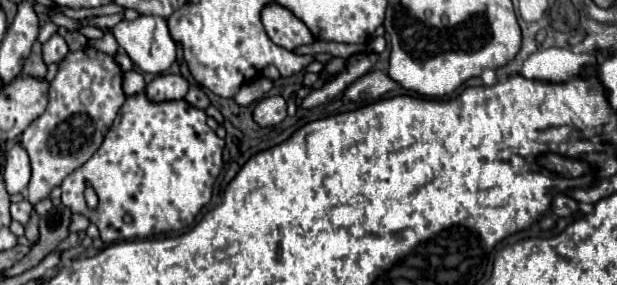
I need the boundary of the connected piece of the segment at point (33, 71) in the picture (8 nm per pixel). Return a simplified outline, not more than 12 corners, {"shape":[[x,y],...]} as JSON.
{"shape":[[42,44],[32,46],[32,54],[24,64],[22,74],[44,78],[42,62]]}

